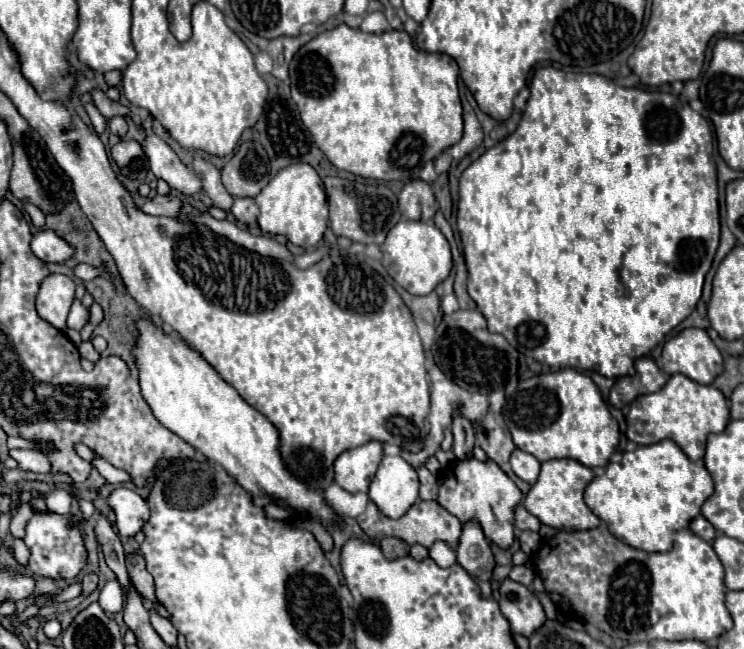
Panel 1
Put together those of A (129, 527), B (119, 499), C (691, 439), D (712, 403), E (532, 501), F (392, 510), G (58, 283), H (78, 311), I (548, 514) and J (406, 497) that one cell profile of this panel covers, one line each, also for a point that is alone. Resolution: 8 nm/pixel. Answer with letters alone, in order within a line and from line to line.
A B
C D
E I
F J
G
H

